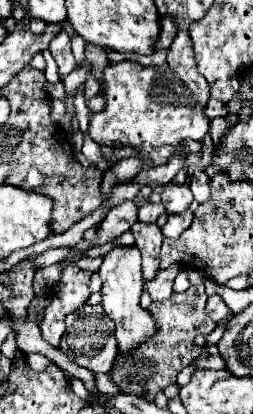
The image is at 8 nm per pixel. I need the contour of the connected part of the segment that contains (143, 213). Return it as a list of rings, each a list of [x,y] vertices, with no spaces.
[[[148,202],[148,204],[144,204],[144,206],[138,210],[138,222],[154,224],[162,212],[166,212],[166,208],[162,208],[162,204],[160,204],[160,202],[158,202],[158,204]]]

